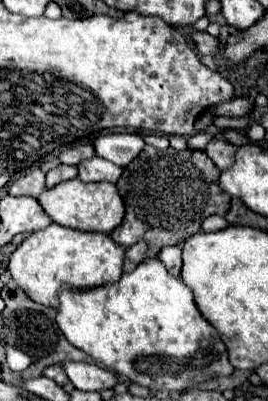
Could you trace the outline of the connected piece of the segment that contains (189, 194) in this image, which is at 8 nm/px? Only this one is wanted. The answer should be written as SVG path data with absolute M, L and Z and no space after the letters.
M146 145L142 149L142 153L128 167L124 167L124 171L116 183L118 193L126 205L126 215L124 215L122 225L118 229L114 229L114 233L110 237L114 237L114 241L122 247L130 247L130 245L138 243L140 239L146 241L148 243L146 257L156 257L160 253L160 249L166 245L182 245L188 237L192 237L194 233L200 231L200 225L206 217L226 215L226 211L230 207L230 195L222 193L222 189L218 185L218 177L220 177L220 171L214 167L214 163L208 159L208 155L204 151L192 151L192 149L176 151L172 147L160 151L156 147Z

